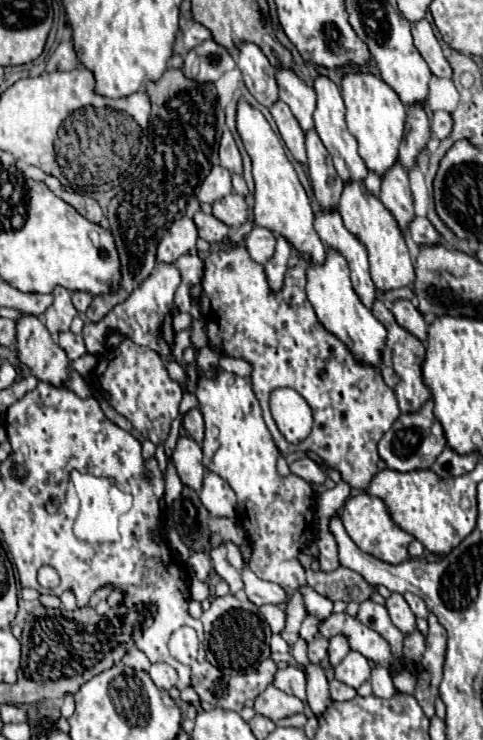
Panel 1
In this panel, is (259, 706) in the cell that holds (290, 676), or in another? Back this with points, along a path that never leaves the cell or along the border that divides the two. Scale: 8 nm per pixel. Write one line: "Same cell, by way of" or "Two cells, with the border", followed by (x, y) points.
Two cells, with the border (273, 685), (277, 686), (280, 690), (286, 692), (286, 694), (291, 694), (292, 696), (298, 697), (300, 700), (302, 700), (303, 703), (306, 704)

